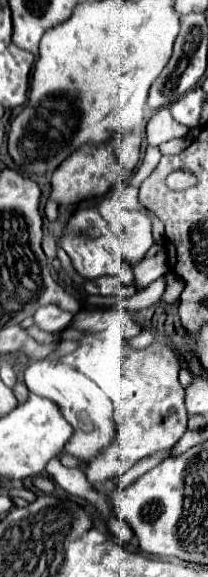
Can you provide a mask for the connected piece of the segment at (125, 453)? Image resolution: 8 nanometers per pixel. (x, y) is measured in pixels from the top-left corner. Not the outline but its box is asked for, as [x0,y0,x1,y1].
[60,332,188,484]

